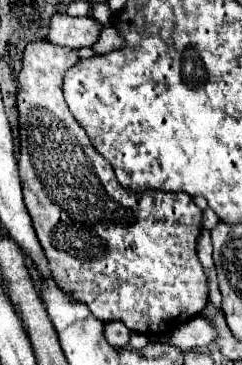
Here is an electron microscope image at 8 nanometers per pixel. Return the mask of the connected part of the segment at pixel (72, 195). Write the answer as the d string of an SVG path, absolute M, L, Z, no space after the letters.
M45 40L39 42L29 42L25 46L23 58L21 58L21 72L19 72L19 92L17 92L17 110L19 110L19 180L23 186L23 200L27 206L27 212L33 220L33 228L37 232L37 238L45 250L45 256L49 260L49 268L53 272L53 278L61 284L61 288L73 292L73 296L77 296L77 300L85 302L89 306L89 310L95 314L95 318L99 320L121 320L129 330L139 332L139 334L147 334L147 336L165 336L171 330L175 330L179 324L191 320L193 316L201 314L201 310L207 306L209 302L209 282L207 276L203 272L203 266L197 258L197 238L201 232L201 210L195 206L193 198L185 192L143 192L143 194L135 194L131 190L125 190L115 174L113 168L109 166L109 162L99 156L91 144L91 140L87 138L85 130L75 122L75 118L71 116L65 100L63 100L63 92L61 92L61 82L63 82L63 74L65 70L69 70L75 62L77 62L77 50L73 48L63 48L63 46L53 46L47 44Z

